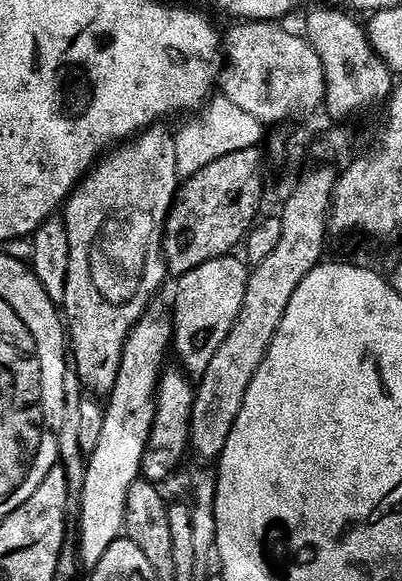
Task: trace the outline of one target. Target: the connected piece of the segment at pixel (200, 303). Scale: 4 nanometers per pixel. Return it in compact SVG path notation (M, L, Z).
M236 254L206 260L202 266L179 277L176 284L176 308L174 304L174 356L180 359L179 367L193 381L199 382L206 374L218 346L226 342L226 334L234 326L246 298L246 286L250 268Z

